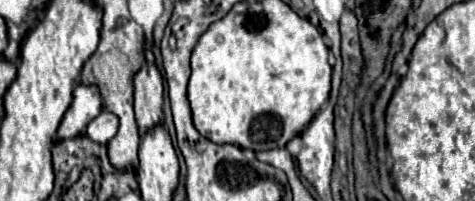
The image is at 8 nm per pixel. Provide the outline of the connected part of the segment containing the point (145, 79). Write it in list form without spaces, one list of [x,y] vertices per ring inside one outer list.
[[[144,60],[134,74],[134,110],[138,130],[144,132],[162,120],[162,74],[156,62]]]

